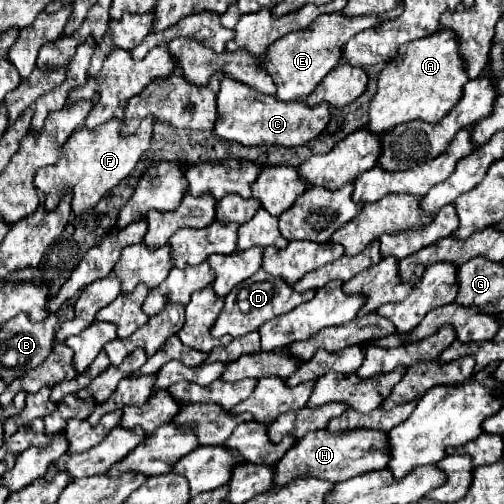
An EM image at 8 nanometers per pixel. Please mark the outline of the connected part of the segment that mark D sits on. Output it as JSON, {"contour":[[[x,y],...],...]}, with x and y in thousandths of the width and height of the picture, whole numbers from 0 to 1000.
{"contour":[[[520,534],[508,538],[500,550],[492,550],[488,558],[480,558],[476,565],[468,565],[444,593],[444,609],[421,649],[421,669],[437,673],[440,665],[456,665],[456,669],[484,669],[500,657],[512,657],[528,637],[563,625],[571,617],[579,617],[583,609],[615,597],[623,589],[623,577],[607,577],[607,581],[583,581],[579,569],[567,569],[567,562],[552,562],[552,554],[544,554],[540,546],[528,546]]]}

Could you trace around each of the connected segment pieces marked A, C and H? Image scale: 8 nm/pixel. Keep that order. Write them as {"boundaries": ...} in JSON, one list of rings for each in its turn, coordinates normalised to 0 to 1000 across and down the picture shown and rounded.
{"boundaries":[[[[873,58],[861,69],[813,81],[806,85],[806,93],[794,93],[790,117],[774,121],[750,149],[750,177],[730,216],[730,260],[742,268],[758,268],[782,256],[786,248],[810,244],[821,236],[833,236],[845,244],[873,244],[893,220],[893,212],[901,212],[901,204],[909,204],[909,196],[917,192],[917,177],[925,165],[929,165],[929,153],[921,141],[921,125],[909,109],[909,89],[893,58]]],[[[444,153],[433,185],[433,240],[425,252],[425,272],[464,280],[484,292],[591,292],[631,272],[651,240],[655,212],[647,212],[643,204],[635,204],[631,212],[607,212],[603,204],[560,204],[544,192],[504,181],[500,173],[480,173],[480,165],[472,165],[468,157]]],[[[643,851],[623,855],[607,863],[607,871],[595,871],[587,883],[579,883],[567,895],[567,903],[548,919],[536,974],[560,970],[587,950],[623,946],[623,950],[675,958],[694,946],[710,946],[710,942],[758,931],[770,919],[770,907],[762,903],[766,887],[758,887],[758,879],[766,879],[766,859],[750,859],[750,855],[718,851],[718,855],[687,855],[679,863],[655,863]]]]}

